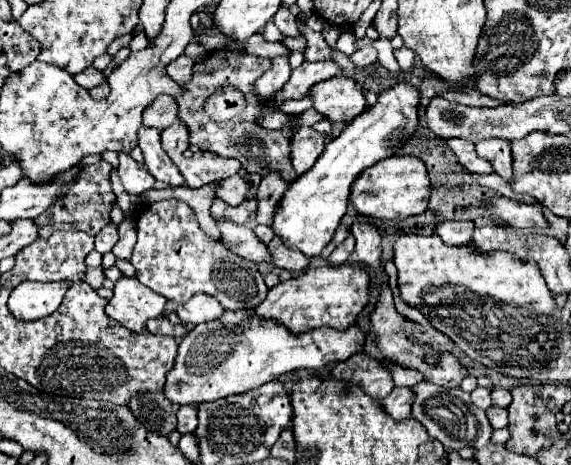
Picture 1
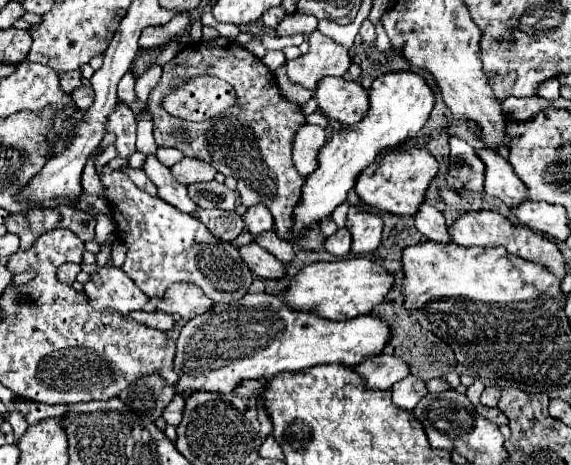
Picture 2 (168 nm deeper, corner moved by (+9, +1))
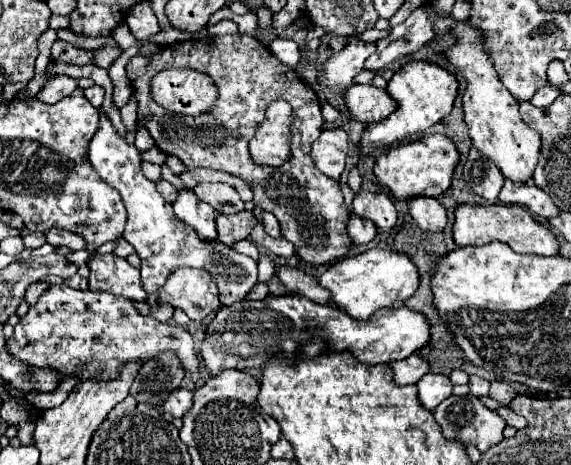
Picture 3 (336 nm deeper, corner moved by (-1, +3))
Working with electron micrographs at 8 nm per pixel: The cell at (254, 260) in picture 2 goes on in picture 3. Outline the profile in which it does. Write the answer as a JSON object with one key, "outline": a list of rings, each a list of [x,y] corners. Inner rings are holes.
{"outline":[[[280,267],[278,269],[278,277],[286,285],[288,291],[292,291],[296,295],[304,295],[304,297],[308,297],[314,303],[332,305],[330,293],[320,287],[320,283],[318,283],[316,277],[306,275],[306,273],[302,273],[298,269],[292,269],[292,267]]]}

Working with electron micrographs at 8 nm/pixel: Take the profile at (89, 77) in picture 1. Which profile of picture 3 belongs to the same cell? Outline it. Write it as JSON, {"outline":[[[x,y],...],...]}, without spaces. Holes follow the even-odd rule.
{"outline":[[[58,75],[58,77],[46,81],[46,85],[40,89],[36,99],[40,99],[42,103],[56,103],[56,101],[68,97],[74,89],[78,89],[76,79],[66,77],[66,75]]]}

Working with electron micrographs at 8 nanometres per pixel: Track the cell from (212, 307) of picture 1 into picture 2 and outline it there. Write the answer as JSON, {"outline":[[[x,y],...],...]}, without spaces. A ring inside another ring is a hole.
{"outline":[[[186,283],[172,285],[166,291],[162,303],[158,305],[160,311],[170,313],[170,315],[176,313],[186,321],[196,315],[206,313],[210,307],[212,307],[212,301],[204,295],[204,291],[196,285],[186,285]]]}

